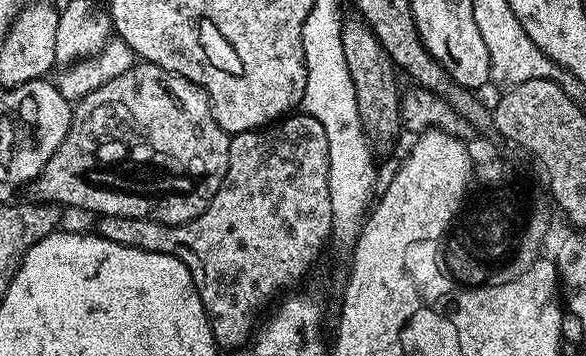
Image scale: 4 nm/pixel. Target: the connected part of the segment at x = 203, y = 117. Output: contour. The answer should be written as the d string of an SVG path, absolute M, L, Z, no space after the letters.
M136 62L125 74L97 86L74 105L65 142L45 170L32 180L29 191L36 201L67 208L80 208L99 216L145 218L165 225L187 224L213 202L229 166L231 136L215 120L211 97L185 77L165 70L160 64Z

